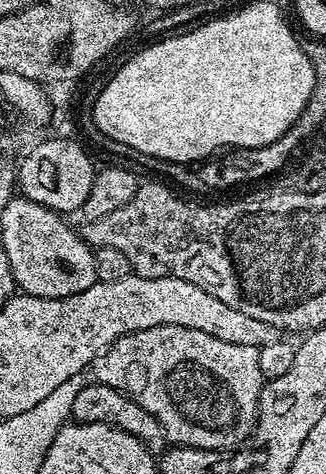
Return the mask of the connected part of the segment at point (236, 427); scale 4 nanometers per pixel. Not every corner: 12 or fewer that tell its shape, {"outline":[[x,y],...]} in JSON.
{"outline":[[161,324],[92,365],[171,445],[253,437],[260,354]]}

